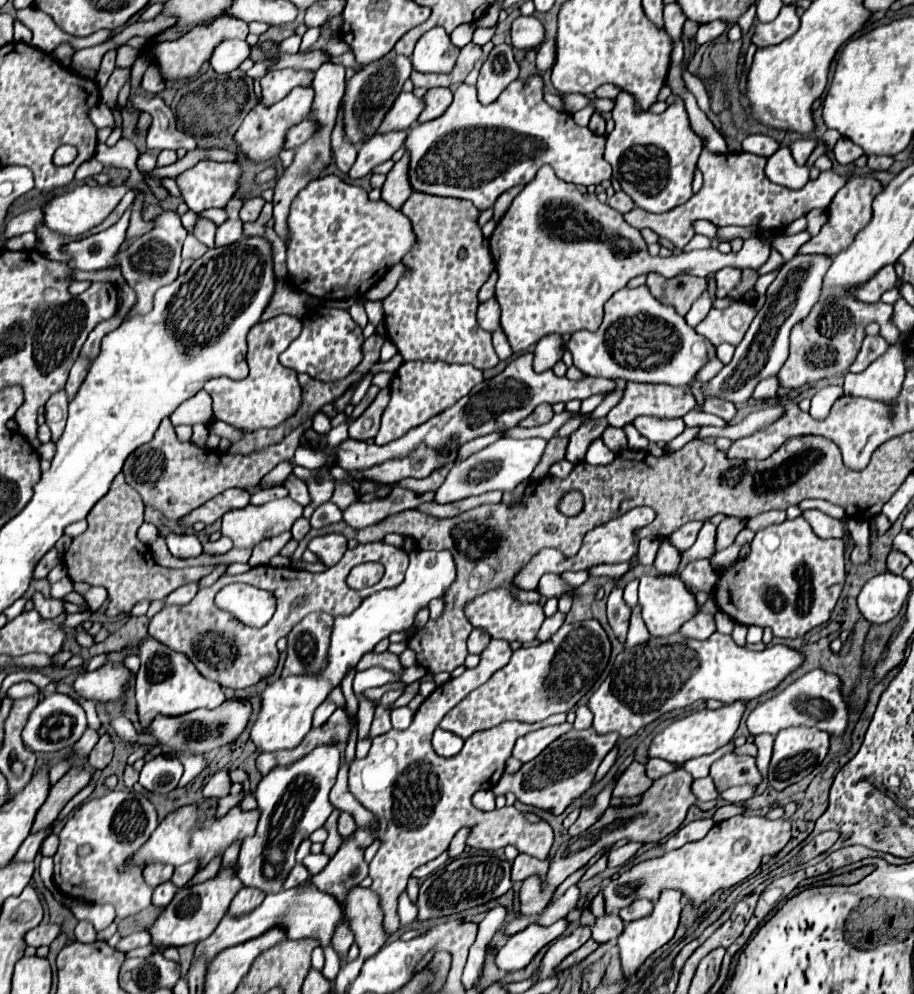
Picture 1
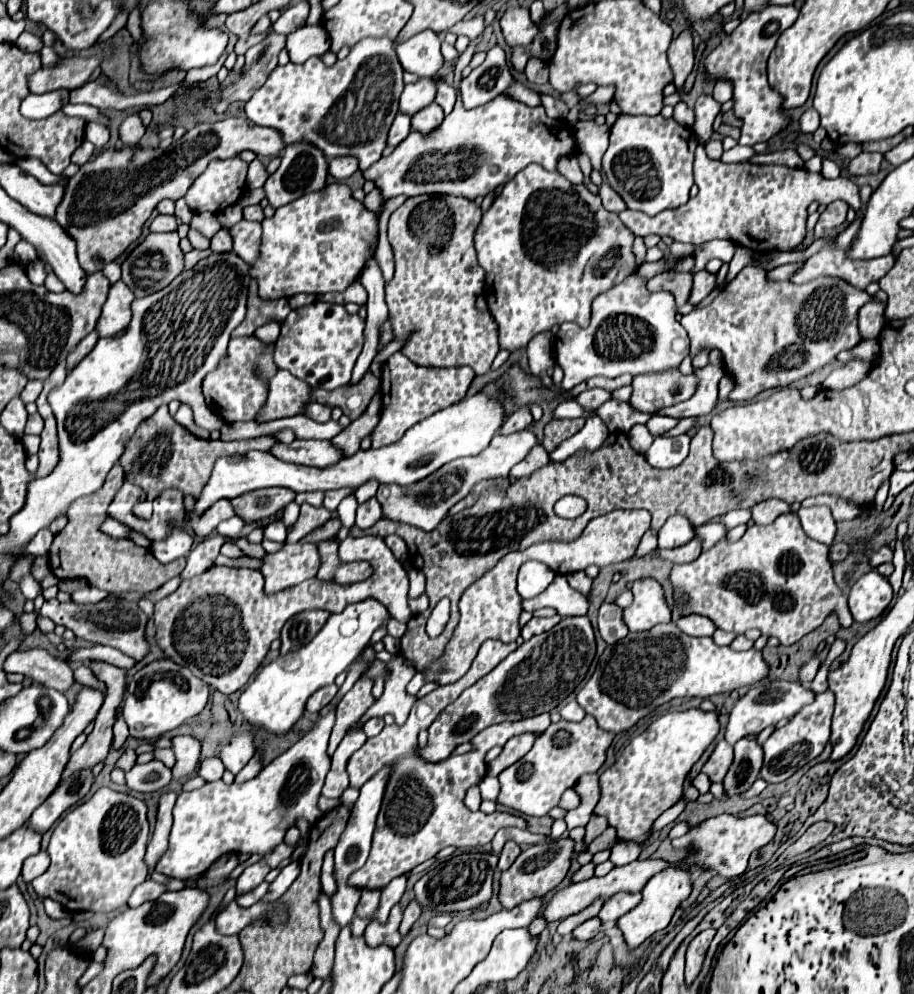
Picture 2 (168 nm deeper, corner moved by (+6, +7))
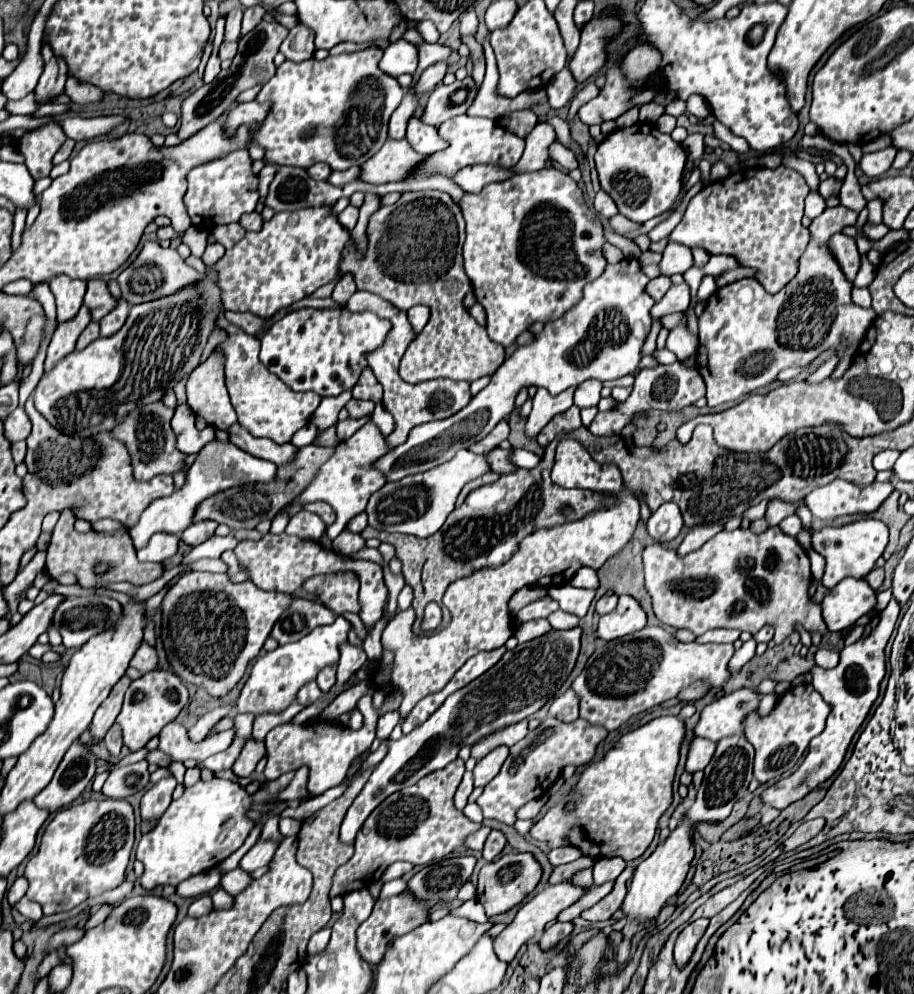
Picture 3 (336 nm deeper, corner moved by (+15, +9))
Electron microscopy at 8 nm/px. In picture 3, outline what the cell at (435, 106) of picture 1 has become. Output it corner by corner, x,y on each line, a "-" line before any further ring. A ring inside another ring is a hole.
414,114
414,116
408,120
406,140
408,140
408,144
410,144
418,154
424,154
424,156
446,148
444,140
438,136
436,128
424,124
418,114

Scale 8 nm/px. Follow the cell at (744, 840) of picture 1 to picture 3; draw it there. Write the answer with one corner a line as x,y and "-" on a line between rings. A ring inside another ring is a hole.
562,882
562,884
546,886
546,888
544,888
542,892
538,892
530,902
522,904
522,908
518,910
514,922
508,924
508,928
506,928
502,934
496,936
496,954
500,956
500,960
510,962
510,960
516,956
516,952
522,948
522,944
526,944
536,932
542,932
548,922
554,922
556,916
558,916
564,908
568,908
568,906
572,906
576,900
580,900
580,896
582,896
584,892
588,892
588,888
582,888
582,886
576,886
576,884
570,884
570,882

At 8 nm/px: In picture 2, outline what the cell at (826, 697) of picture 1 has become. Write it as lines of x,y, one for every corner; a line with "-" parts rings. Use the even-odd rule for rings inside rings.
759,682
755,686
749,688
749,692
739,698
735,702
735,706
729,712
729,720
727,720
727,728
725,728
725,740
729,744
735,744
739,738
745,736
757,736
761,730
765,730
767,726
777,724
783,718
791,718
795,716
805,704
813,702
813,692
807,690
805,686
797,684
797,682

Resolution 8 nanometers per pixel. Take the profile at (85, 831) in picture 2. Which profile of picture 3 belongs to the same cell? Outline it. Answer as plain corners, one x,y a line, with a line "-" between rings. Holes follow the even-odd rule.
86,800
62,808
46,826
36,856
26,864
24,874
30,882
26,896
38,902
44,914
56,914
120,886
126,880
134,826
134,810
126,800

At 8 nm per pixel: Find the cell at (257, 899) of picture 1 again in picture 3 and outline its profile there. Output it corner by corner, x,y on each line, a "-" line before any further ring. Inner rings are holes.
258,840
258,842
248,850
248,854
242,858
240,868
242,868
244,872
252,874
256,868
262,868
262,866
266,866
266,864
272,860
276,848
278,848
276,842
264,842
264,840

